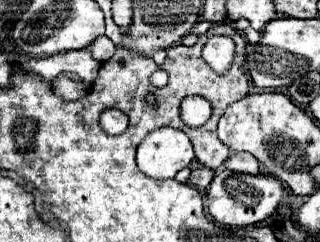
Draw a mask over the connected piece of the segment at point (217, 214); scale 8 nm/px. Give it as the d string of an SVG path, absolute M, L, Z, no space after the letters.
M219 170L207 188L207 206L215 222L223 226L249 226L269 218L283 196L281 180L273 176L249 176L235 174L231 170Z

